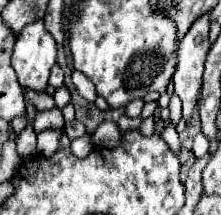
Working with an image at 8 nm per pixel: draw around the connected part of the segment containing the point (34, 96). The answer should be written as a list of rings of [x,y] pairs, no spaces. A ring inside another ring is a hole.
[[[25,91],[25,99],[31,99],[37,105],[37,111],[47,111],[55,107],[55,99],[47,93],[29,93]]]

